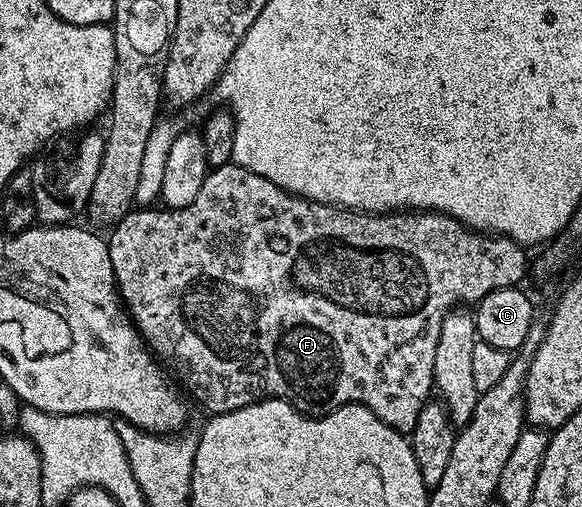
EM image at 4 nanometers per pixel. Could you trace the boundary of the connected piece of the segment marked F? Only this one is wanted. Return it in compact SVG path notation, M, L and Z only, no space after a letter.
M236 164L212 167L203 180L203 188L199 188L199 196L195 196L187 208L157 209L134 208L115 223L111 230L113 235L107 238L111 268L122 303L145 345L172 371L176 381L188 391L191 398L193 393L194 400L209 409L210 415L226 414L228 410L238 410L266 398L290 402L299 413L306 416L330 414L340 406L356 404L375 412L383 424L395 428L400 434L412 435L415 422L419 420L419 412L423 412L435 390L435 350L443 318L458 304L476 304L491 291L516 287L525 278L526 247L503 234L478 232L464 226L450 214L362 212L330 206L328 202L313 202L279 188L271 184L271 180Z

